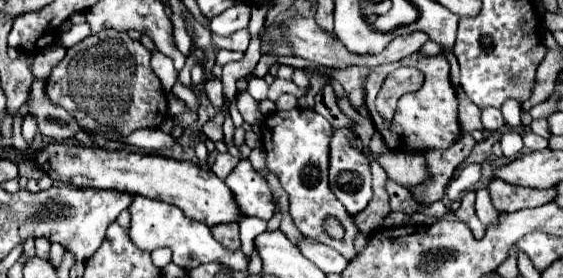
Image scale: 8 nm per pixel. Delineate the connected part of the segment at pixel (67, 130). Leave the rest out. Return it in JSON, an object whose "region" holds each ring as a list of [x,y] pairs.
{"region":[[[34,79],[32,83],[32,101],[28,103],[28,113],[38,117],[38,129],[42,135],[50,137],[52,141],[64,141],[74,137],[74,133],[80,129],[74,121],[74,117],[64,111],[62,107],[54,107],[44,91],[44,81]]]}

